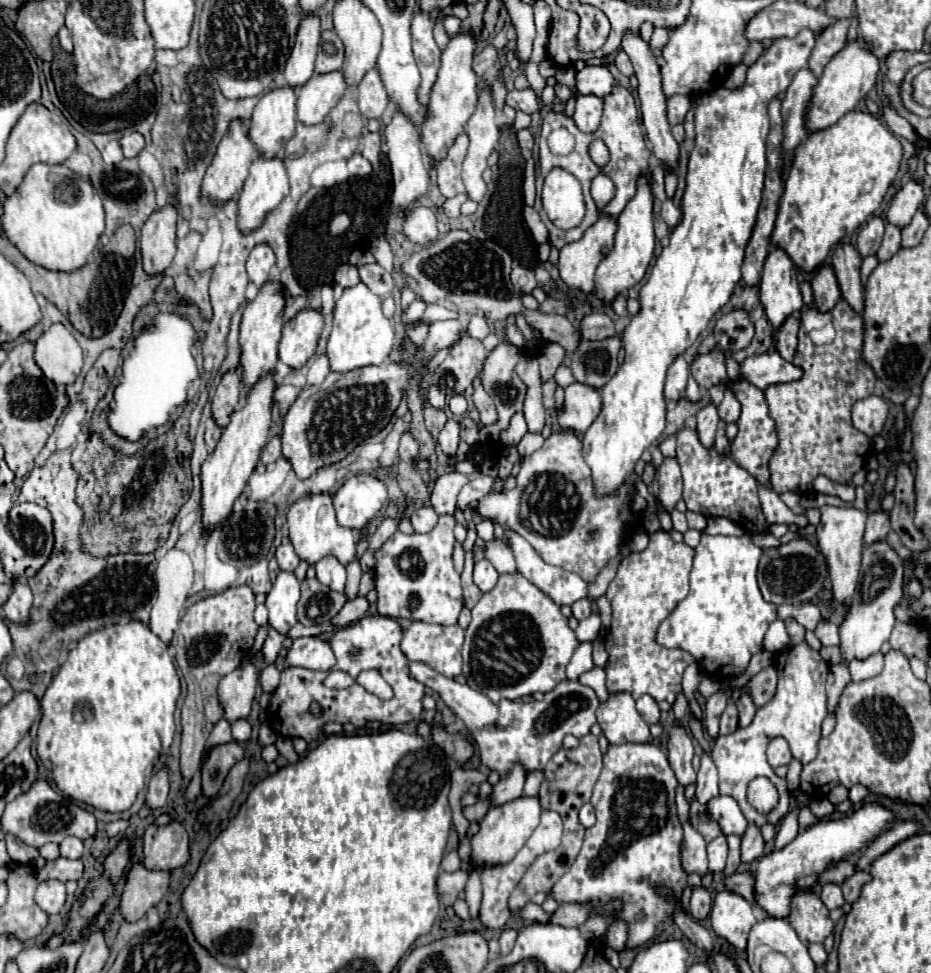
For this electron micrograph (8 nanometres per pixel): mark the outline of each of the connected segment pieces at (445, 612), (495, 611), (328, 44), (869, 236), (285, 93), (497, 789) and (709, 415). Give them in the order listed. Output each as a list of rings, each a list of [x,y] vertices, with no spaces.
[[[442,515],[438,525],[426,533],[426,535],[404,535],[402,531],[396,531],[376,553],[376,589],[378,589],[378,613],[394,619],[410,619],[410,621],[426,621],[426,623],[440,623],[440,625],[454,625],[460,609],[464,607],[462,601],[462,587],[460,587],[460,575],[454,569],[452,563],[452,549],[454,549],[454,529],[456,521],[452,515]]]
[[[518,571],[502,573],[498,585],[490,593],[484,593],[478,605],[472,609],[472,621],[466,629],[466,639],[462,645],[462,659],[464,659],[462,673],[472,689],[484,693],[494,703],[498,703],[500,699],[514,701],[518,697],[532,695],[536,691],[548,693],[560,681],[566,679],[566,665],[574,655],[574,651],[578,649],[578,645],[580,641],[576,633],[568,627],[568,619],[562,615],[560,607],[554,601],[550,601],[546,593],[542,593]]]
[[[332,29],[322,31],[320,49],[316,57],[316,73],[338,71],[342,69],[342,61],[344,61],[344,45],[340,37]]]
[[[880,217],[868,219],[868,223],[860,229],[856,241],[856,249],[860,257],[874,255],[878,251],[878,245],[882,243],[882,235],[884,235],[884,221]]]
[[[278,87],[258,101],[252,119],[250,119],[250,139],[254,141],[258,153],[282,153],[286,141],[296,131],[296,89],[294,87]]]
[[[516,765],[506,777],[502,777],[494,787],[492,787],[492,795],[490,795],[490,807],[498,807],[504,805],[508,801],[514,801],[522,795],[522,787],[526,781],[526,771]]]
[[[708,405],[706,409],[700,409],[696,415],[696,433],[700,443],[708,449],[714,445],[716,429],[718,429],[718,409],[716,405]]]

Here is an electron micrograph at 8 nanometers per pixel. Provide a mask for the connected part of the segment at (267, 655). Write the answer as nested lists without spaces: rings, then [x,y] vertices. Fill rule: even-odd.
[[[268,629],[268,637],[266,637],[264,645],[262,645],[262,657],[264,657],[264,661],[268,665],[272,665],[276,661],[284,639],[286,639],[286,635],[280,635],[276,629]]]

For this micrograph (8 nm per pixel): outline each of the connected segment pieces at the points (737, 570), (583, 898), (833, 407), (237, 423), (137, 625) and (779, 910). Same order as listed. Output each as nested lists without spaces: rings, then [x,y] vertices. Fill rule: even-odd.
[[[702,533],[702,541],[694,549],[690,593],[660,625],[658,643],[684,649],[710,677],[724,675],[728,667],[730,677],[742,675],[750,657],[762,651],[762,639],[778,613],[778,605],[764,601],[756,583],[760,555],[762,549],[752,543],[750,535],[726,537]]]
[[[610,745],[608,753],[604,755],[600,779],[594,785],[594,795],[590,799],[596,811],[596,823],[586,829],[584,843],[574,865],[550,891],[558,905],[592,903],[596,907],[602,907],[614,899],[622,899],[622,915],[612,915],[610,923],[624,921],[628,925],[628,941],[624,949],[642,947],[656,935],[656,927],[672,917],[676,903],[664,895],[658,895],[658,889],[666,887],[678,899],[686,887],[688,873],[680,865],[680,845],[684,839],[684,831],[676,815],[676,785],[678,781],[668,765],[668,757],[656,745]]]
[[[844,299],[828,315],[836,329],[834,343],[814,345],[802,327],[794,357],[794,365],[802,365],[804,369],[802,381],[770,385],[764,391],[780,437],[780,445],[770,459],[770,485],[778,493],[794,489],[810,493],[812,481],[818,475],[826,475],[836,483],[850,483],[852,475],[864,465],[864,455],[870,451],[870,439],[854,429],[850,421],[850,407],[858,397],[872,395],[876,381],[874,371],[862,359],[864,321]]]
[[[274,373],[264,375],[254,387],[248,389],[240,407],[230,415],[228,427],[214,449],[214,453],[202,463],[200,479],[202,479],[202,499],[200,499],[200,521],[204,533],[212,533],[220,523],[224,523],[234,507],[234,501],[244,491],[252,471],[260,461],[262,447],[268,441],[268,433],[272,427],[272,403],[274,403]]]
[[[130,621],[126,625],[110,625],[108,629],[98,629],[94,633],[88,633],[86,637],[82,637],[78,641],[78,645],[68,653],[68,659],[62,663],[58,675],[54,677],[52,685],[46,689],[44,697],[42,697],[42,719],[38,725],[38,759],[44,763],[44,767],[48,767],[52,771],[52,777],[58,785],[58,789],[62,793],[66,793],[68,797],[72,797],[74,801],[82,801],[86,805],[92,805],[100,811],[108,811],[108,813],[120,813],[130,809],[130,805],[136,801],[136,795],[142,791],[144,783],[153,774],[154,766],[156,765],[162,751],[162,745],[171,745],[176,731],[174,714],[176,711],[176,701],[178,695],[181,694],[181,685],[178,675],[176,675],[176,667],[172,661],[172,655],[168,651],[168,645],[162,643],[150,629],[148,625],[140,623],[140,621]],[[82,707],[82,715],[76,715],[74,709]]]
[[[870,803],[848,817],[818,821],[812,827],[800,831],[792,843],[788,843],[780,851],[762,857],[760,863],[756,865],[756,877],[754,877],[756,905],[768,917],[786,917],[786,913],[790,913],[790,897],[794,895],[794,889],[798,887],[812,889],[816,885],[818,873],[822,873],[822,869],[826,869],[830,861],[842,861],[858,853],[862,847],[866,847],[868,841],[876,839],[892,821],[894,821],[892,811],[888,811],[882,805]]]

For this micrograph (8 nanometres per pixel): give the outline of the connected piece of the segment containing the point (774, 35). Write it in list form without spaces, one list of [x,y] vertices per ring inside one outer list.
[[[776,1],[750,21],[750,25],[746,27],[746,37],[750,41],[794,37],[802,29],[810,29],[818,35],[834,23],[836,19],[830,17],[824,9],[810,9],[802,3]]]

